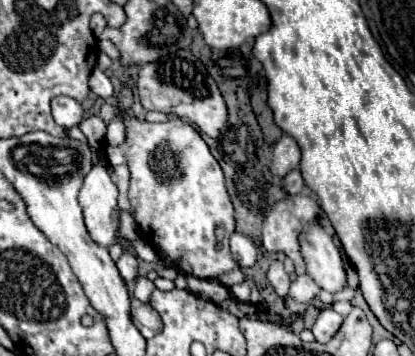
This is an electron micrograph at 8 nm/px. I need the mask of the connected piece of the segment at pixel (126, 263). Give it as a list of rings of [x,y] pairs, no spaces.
[[[127,248],[123,250],[123,256],[119,258],[117,268],[119,268],[119,274],[125,282],[135,282],[135,278],[137,278],[137,258]]]

